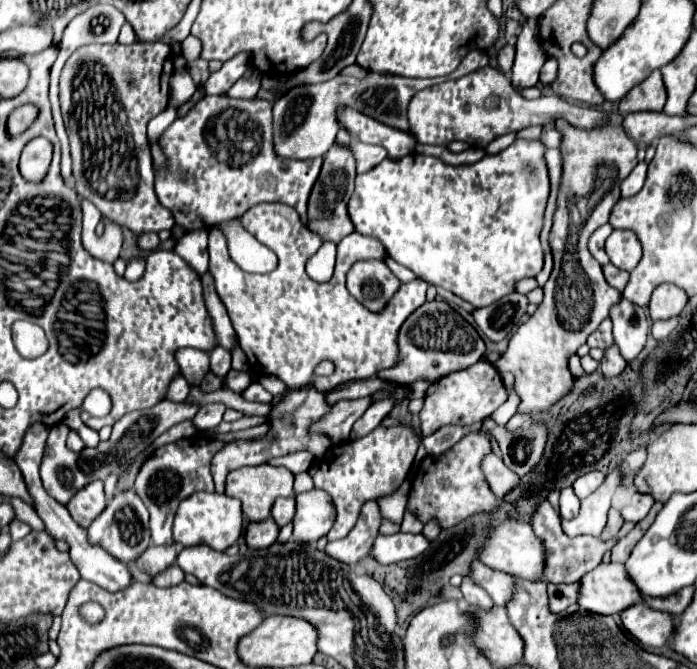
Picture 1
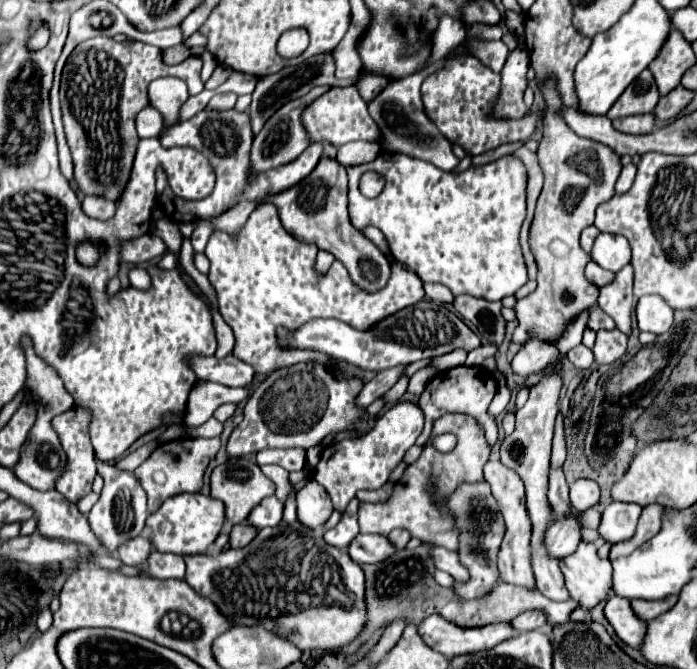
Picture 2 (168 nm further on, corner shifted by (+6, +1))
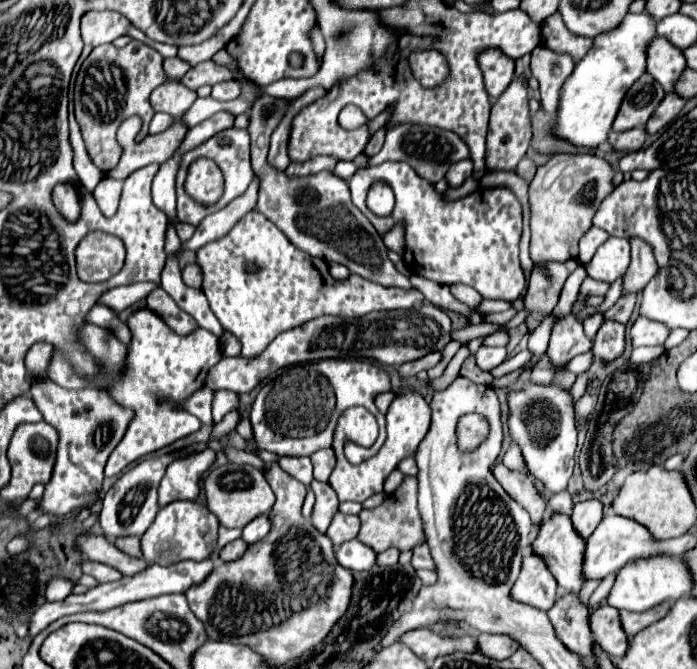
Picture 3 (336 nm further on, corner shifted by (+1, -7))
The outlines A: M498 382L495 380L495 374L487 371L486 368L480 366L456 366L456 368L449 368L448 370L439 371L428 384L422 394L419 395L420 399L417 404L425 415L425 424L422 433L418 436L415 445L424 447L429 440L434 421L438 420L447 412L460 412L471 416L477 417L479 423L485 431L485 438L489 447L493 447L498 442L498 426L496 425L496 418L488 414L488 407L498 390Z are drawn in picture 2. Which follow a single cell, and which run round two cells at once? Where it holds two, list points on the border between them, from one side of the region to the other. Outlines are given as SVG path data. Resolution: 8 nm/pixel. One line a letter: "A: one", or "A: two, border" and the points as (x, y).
A: one

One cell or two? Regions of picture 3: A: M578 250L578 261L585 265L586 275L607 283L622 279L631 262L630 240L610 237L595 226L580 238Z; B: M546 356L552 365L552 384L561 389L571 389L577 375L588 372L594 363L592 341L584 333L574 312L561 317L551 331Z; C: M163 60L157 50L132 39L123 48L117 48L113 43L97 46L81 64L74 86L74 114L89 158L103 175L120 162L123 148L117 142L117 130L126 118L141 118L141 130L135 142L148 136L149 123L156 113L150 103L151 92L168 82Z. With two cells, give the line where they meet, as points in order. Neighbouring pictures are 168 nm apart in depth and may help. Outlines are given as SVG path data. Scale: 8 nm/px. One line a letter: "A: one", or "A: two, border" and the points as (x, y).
A: two, border (609, 236), (595, 250), (585, 265)
B: two, border (591, 349), (576, 355), (566, 365), (576, 375)
C: one

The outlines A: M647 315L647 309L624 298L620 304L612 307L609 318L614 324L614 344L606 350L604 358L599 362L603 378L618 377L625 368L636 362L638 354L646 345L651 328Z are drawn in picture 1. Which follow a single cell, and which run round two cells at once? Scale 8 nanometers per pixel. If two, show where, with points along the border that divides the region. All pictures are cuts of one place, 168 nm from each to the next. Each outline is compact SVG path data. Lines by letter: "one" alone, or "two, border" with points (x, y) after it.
A: two, border (614, 343), (619, 354), (629, 365)

